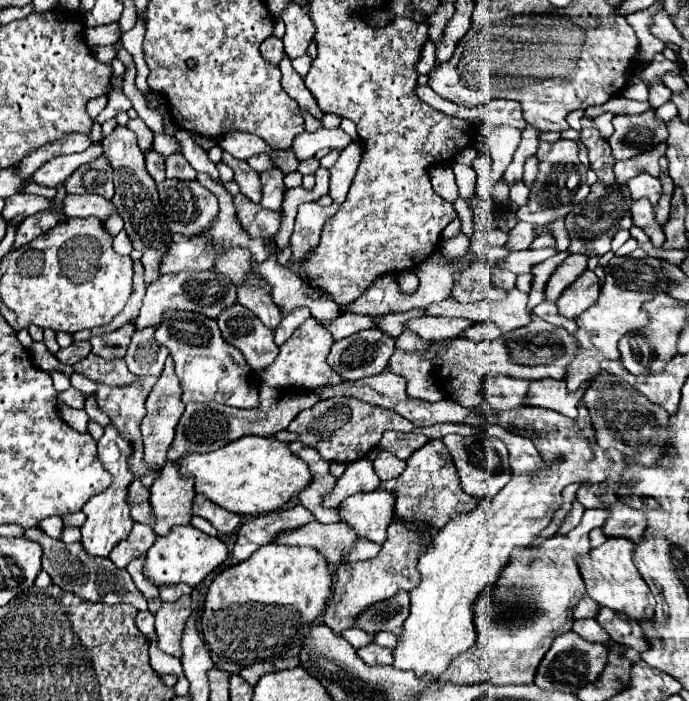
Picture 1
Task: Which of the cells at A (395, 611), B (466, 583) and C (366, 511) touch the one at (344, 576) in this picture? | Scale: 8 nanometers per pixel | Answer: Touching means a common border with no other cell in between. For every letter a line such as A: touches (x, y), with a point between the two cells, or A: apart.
A: touches (379, 601)
B: touches (418, 572)
C: touches (385, 532)

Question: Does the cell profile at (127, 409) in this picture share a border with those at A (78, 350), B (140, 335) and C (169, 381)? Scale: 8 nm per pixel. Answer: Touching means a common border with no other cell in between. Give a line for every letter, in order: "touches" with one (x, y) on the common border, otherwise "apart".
A: apart
B: touches (148, 375)
C: touches (140, 428)

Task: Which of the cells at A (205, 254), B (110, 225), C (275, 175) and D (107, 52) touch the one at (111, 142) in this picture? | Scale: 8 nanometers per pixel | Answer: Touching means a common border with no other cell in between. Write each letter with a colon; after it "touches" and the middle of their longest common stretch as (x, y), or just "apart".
A: touches (165, 256)
B: touches (122, 219)
C: apart
D: apart

